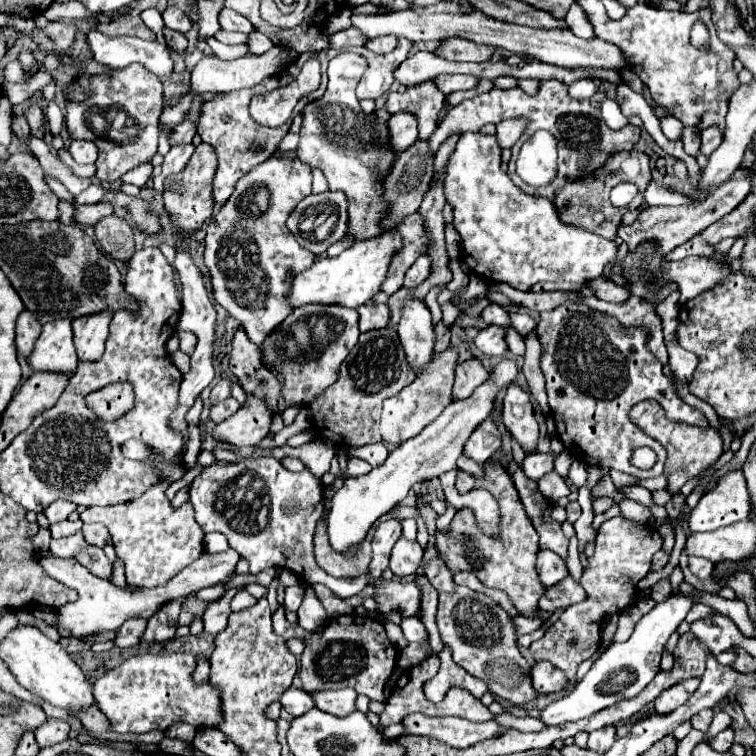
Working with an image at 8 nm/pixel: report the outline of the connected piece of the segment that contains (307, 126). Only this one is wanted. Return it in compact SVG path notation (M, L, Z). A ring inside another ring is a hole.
M342 51L330 60L328 87L322 99L306 105L300 129L300 143L296 155L300 161L324 173L330 191L342 191L348 199L348 233L354 241L382 235L382 221L388 215L390 203L384 197L384 177L390 173L396 153L390 147L388 123L378 121L376 115L366 115L356 99L356 88L368 63L362 55Z

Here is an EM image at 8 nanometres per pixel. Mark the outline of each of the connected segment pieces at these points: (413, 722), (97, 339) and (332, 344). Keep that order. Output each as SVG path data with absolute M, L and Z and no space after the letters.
M412 713L402 723L406 733L428 735L456 749L466 749L478 741L494 739L504 733L504 727L500 727L496 721L472 723L460 717L426 717L422 713Z
M96 313L72 321L78 361L98 361L102 357L110 319L112 319L110 313Z
M338 305L296 307L282 325L278 325L260 347L262 365L280 371L284 377L282 397L286 407L304 407L338 379L338 369L358 341L358 313Z

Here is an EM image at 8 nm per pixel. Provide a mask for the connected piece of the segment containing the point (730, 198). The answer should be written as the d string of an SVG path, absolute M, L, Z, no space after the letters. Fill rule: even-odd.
M744 175L738 181L728 181L722 183L722 187L718 187L708 199L704 199L700 205L686 205L686 207L650 207L648 211L640 213L638 219L630 225L630 227L620 227L618 229L618 237L628 245L628 251L636 251L638 245L646 243L646 241L654 241L656 245L656 253L666 255L670 253L674 247L686 243L690 237L694 237L698 231L702 231L704 227L720 221L724 215L728 215L734 207L738 207L738 203L742 203L742 199L746 199L746 195L750 193L750 177Z

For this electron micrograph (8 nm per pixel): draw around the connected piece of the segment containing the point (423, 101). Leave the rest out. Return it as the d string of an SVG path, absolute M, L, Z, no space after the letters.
M430 81L408 87L398 101L400 111L410 111L418 117L420 139L428 139L434 133L438 113L442 107L444 107L444 93L438 91Z

